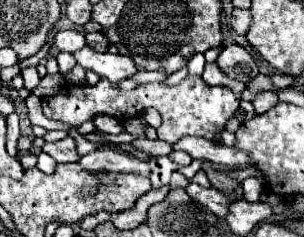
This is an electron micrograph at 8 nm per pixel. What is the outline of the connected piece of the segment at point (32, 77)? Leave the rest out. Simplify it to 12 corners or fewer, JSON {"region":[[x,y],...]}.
{"region":[[36,67],[22,69],[22,77],[26,81],[26,89],[32,91],[40,75]]}

